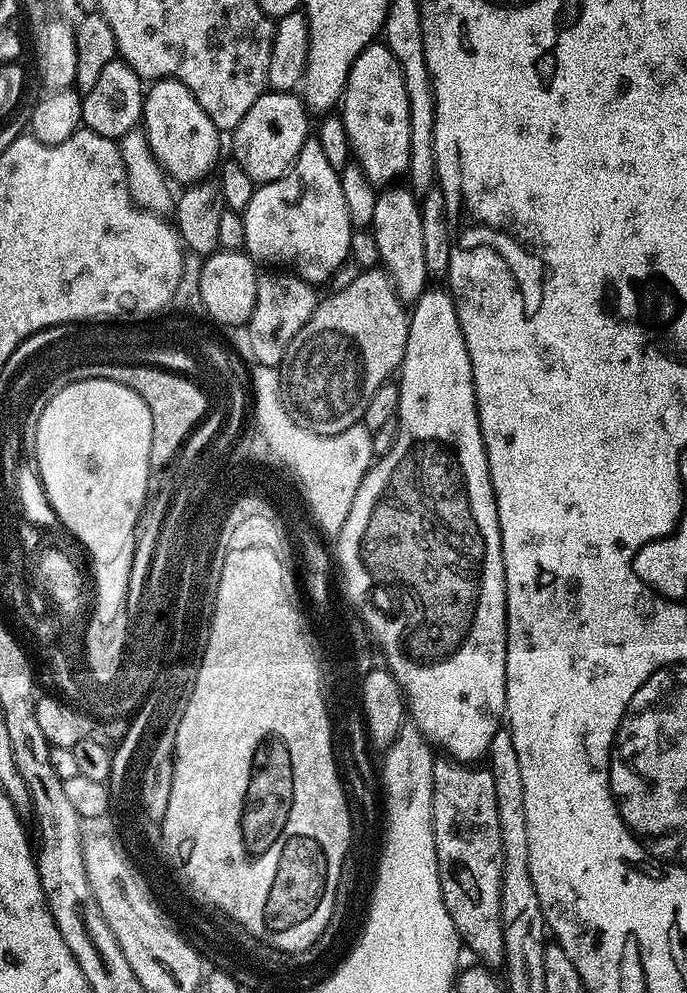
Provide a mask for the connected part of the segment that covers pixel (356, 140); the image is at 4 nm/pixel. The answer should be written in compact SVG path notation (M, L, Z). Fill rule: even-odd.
M373 42L360 52L348 75L342 97L344 133L351 159L373 186L388 186L410 166L410 102L398 58L383 42Z

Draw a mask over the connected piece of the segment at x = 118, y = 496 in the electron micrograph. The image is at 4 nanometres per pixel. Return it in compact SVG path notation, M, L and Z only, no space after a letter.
M99 379L76 381L58 390L49 400L49 404L42 410L41 417L38 418L38 424L35 433L34 452L36 452L36 461L34 467L40 475L40 482L44 488L45 496L48 499L49 506L54 512L60 513L65 520L72 523L72 528L80 535L86 534L89 539L91 553L96 556L96 573L98 585L105 601L109 603L120 603L122 594L129 587L128 579L130 578L129 563L130 558L134 558L137 535L138 521L141 517L142 509L146 504L146 489L149 487L149 471L152 468L150 462L151 446L151 416L150 410L147 409L146 402L134 390L130 390L119 380Z

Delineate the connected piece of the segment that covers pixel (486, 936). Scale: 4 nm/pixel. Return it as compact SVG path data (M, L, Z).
M451 758L443 759L437 759L432 766L434 846L442 898L446 902L446 910L454 922L456 932L460 935L461 945L467 951L469 948L480 959L477 961L483 967L500 970L504 968L504 923L500 917L500 879L504 873L504 851L492 770L488 766L473 766L471 763Z

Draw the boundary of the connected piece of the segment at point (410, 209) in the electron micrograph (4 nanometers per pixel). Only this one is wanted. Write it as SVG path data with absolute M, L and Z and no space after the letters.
M388 186L377 195L374 218L370 230L378 242L378 254L388 277L396 288L396 293L405 305L412 306L425 288L429 287L430 277L426 270L426 253L422 242L422 218L418 197L411 187Z

